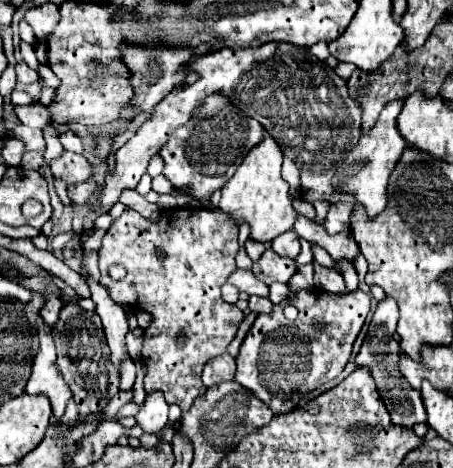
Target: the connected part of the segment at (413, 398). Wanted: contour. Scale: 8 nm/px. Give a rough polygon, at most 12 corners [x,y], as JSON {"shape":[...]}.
{"shape":[[379,301],[355,365],[371,369],[391,421],[425,423],[419,391],[397,373],[399,309]]}

